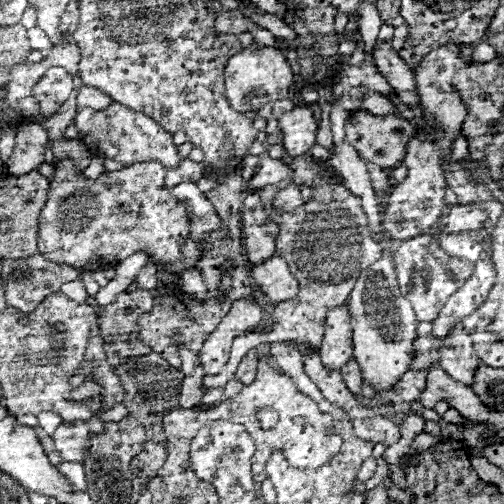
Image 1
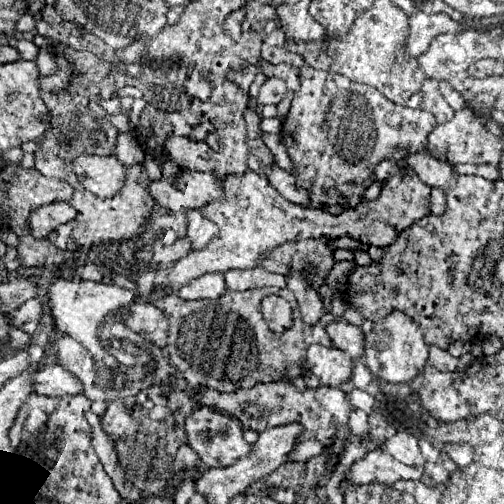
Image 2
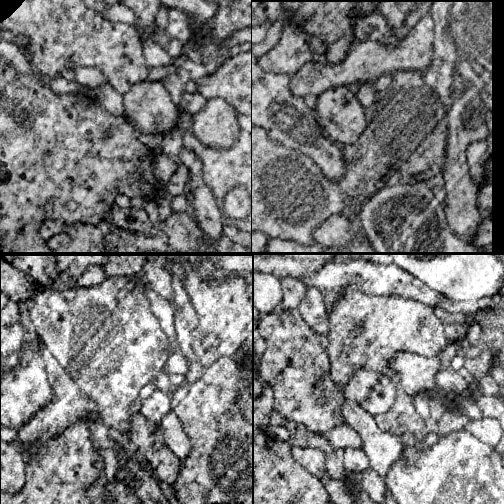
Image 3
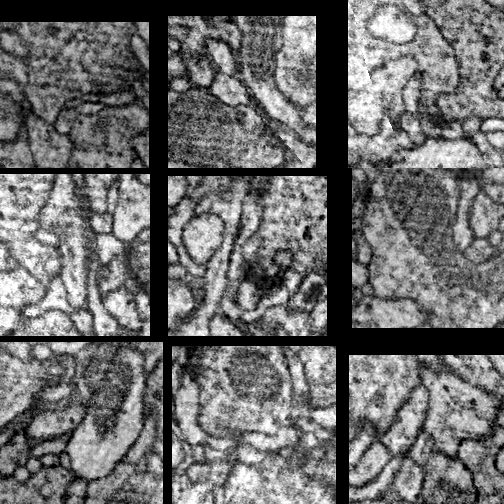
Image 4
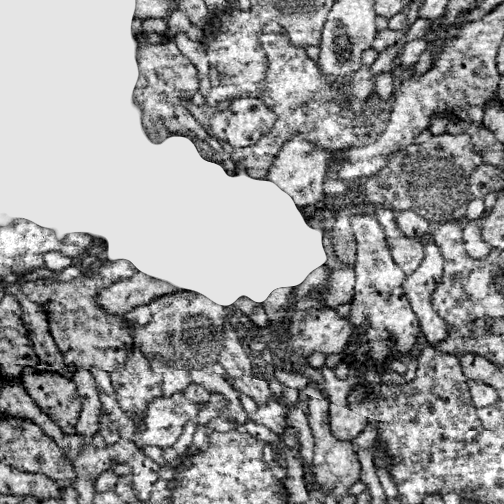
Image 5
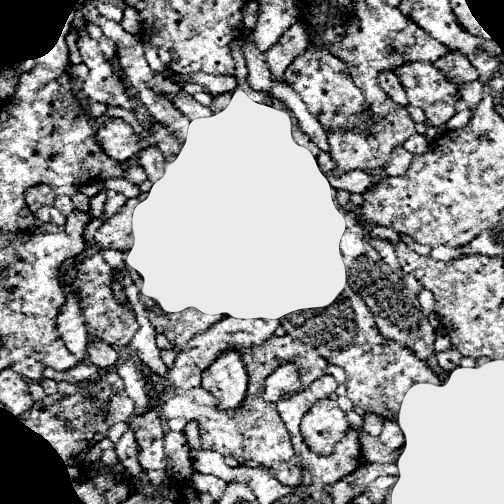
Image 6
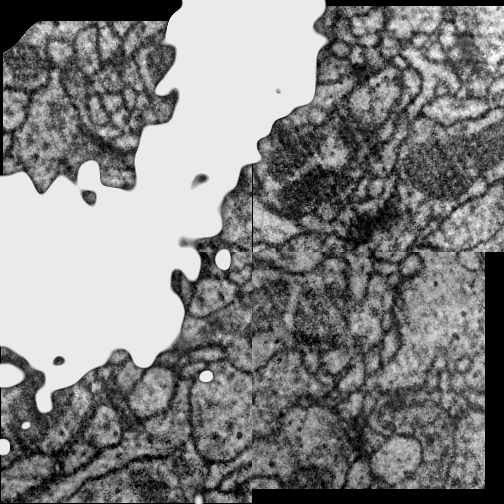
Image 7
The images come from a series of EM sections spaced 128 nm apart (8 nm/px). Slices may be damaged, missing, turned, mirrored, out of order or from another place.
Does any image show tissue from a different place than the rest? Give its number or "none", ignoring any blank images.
none

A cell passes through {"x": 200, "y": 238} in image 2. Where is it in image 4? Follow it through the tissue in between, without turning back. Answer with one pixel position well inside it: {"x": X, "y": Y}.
{"x": 456, "y": 412}

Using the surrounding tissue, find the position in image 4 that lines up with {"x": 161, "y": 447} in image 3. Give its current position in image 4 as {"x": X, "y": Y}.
{"x": 275, "y": 495}

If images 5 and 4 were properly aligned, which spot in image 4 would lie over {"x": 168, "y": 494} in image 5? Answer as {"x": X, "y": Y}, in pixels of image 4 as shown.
{"x": 44, "y": 200}

